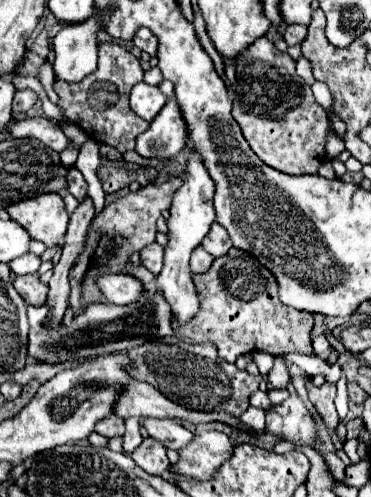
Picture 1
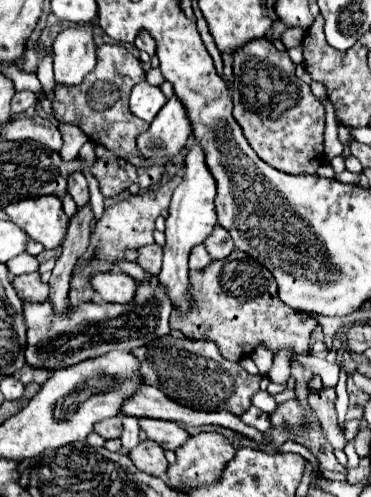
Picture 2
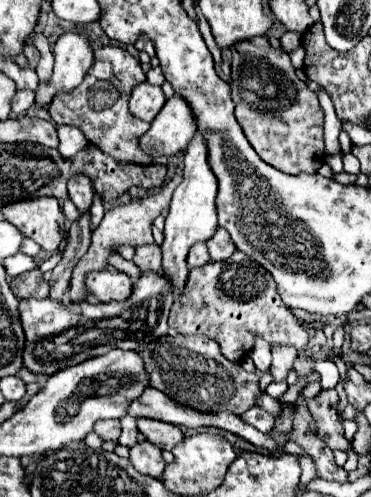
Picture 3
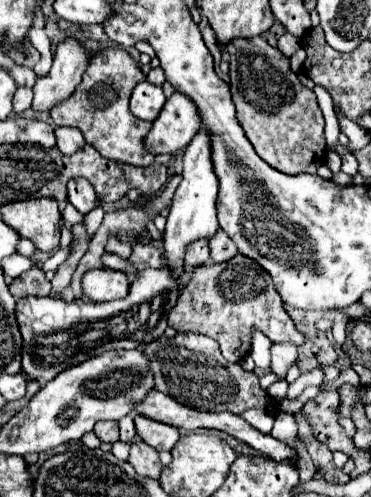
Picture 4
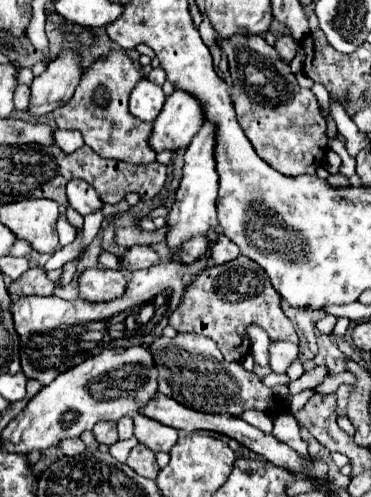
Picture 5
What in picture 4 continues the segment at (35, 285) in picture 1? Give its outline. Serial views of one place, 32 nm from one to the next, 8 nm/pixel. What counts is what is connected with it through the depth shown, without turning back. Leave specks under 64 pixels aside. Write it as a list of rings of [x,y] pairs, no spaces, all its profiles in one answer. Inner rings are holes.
[[[32,268],[10,282],[10,292],[16,300],[26,298],[26,296],[48,296],[50,288],[52,286],[44,278],[44,272],[40,268]]]

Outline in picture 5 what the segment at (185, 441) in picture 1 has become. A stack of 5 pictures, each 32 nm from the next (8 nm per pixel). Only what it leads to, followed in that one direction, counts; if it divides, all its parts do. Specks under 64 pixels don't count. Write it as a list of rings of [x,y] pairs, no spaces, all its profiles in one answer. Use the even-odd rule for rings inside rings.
[[[144,414],[134,416],[134,436],[154,452],[170,452],[178,440],[178,430],[168,428]]]

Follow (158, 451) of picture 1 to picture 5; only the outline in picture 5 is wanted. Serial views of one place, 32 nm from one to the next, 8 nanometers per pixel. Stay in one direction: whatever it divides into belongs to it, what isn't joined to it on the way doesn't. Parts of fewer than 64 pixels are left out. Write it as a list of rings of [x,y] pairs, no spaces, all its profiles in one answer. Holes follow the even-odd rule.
[[[136,444],[132,450],[130,450],[130,456],[128,456],[128,466],[136,470],[136,474],[144,476],[144,478],[156,478],[158,472],[160,472],[160,466],[156,462],[156,454],[150,450],[150,448],[144,448],[144,444]]]

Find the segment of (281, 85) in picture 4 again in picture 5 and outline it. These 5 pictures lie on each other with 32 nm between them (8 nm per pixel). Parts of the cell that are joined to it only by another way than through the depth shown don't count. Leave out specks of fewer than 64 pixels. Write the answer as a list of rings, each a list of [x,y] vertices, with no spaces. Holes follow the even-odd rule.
[[[232,36],[228,40],[218,40],[218,44],[228,54],[232,102],[238,122],[256,154],[286,176],[316,174],[316,168],[326,160],[328,138],[326,120],[314,92],[298,84],[290,66],[280,60],[276,48],[262,36]]]

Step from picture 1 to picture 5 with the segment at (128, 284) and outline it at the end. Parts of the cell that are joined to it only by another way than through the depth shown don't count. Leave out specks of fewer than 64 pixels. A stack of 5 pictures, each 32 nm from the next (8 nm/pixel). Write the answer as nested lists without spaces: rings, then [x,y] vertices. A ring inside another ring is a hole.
[[[90,268],[80,276],[80,296],[90,302],[108,302],[124,296],[126,276],[120,270]]]

